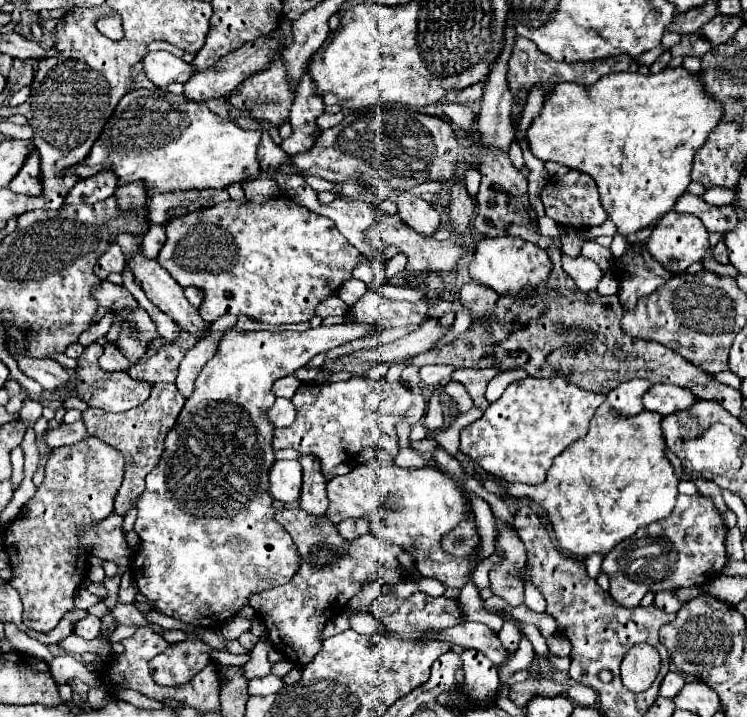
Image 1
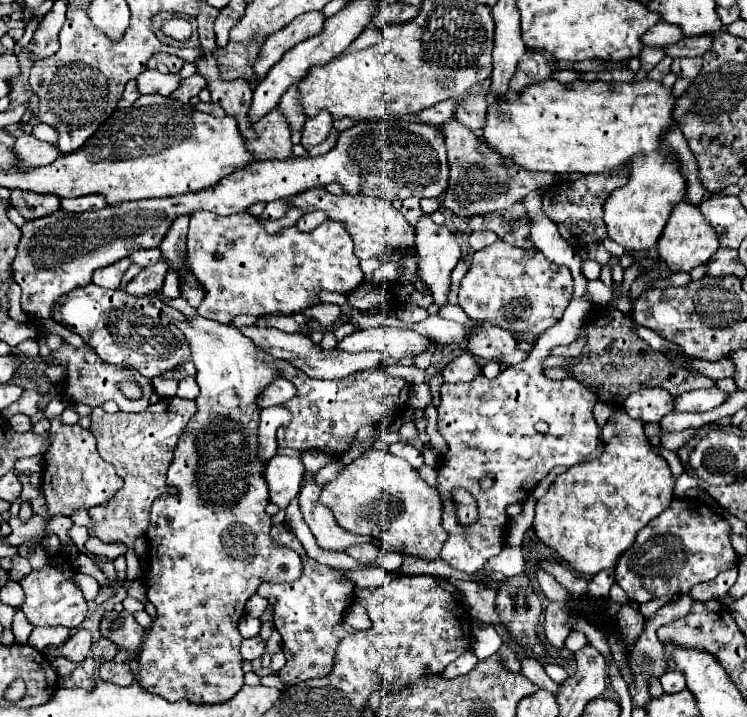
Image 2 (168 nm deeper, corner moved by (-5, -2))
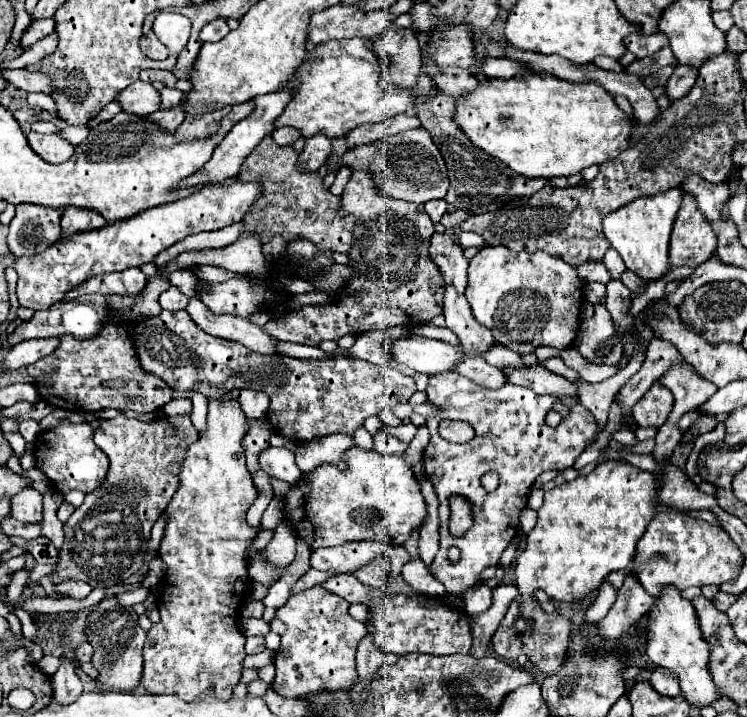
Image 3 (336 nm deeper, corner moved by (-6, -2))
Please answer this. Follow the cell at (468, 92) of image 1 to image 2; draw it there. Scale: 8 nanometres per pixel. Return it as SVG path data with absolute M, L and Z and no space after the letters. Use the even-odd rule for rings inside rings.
M437 103L421 113L417 113L417 121L421 123L431 123L431 125L439 125L439 123L445 123L447 117L453 117L453 113L447 113L447 111L453 111L451 107L445 107L445 103Z

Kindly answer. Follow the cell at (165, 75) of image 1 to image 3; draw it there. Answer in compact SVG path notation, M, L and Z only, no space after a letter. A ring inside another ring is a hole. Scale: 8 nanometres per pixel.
M134 81L128 89L118 93L116 101L120 103L124 113L136 117L148 117L150 113L160 109L160 93L144 81Z

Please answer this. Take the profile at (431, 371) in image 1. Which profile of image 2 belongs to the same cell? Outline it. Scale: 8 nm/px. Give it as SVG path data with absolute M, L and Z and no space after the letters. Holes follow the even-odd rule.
M457 355L449 365L445 365L445 369L441 371L445 383L465 383L465 381L473 381L473 377L479 375L479 365L471 355Z

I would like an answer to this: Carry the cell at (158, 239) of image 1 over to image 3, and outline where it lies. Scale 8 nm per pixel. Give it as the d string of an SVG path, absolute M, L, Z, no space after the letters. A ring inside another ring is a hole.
M150 277L146 289L138 297L118 297L108 295L106 303L110 309L110 317L106 317L102 331L86 341L78 341L74 337L60 337L60 347L42 361L36 361L34 365L28 365L26 371L34 379L34 385L44 401L48 401L52 407L68 409L68 411L100 411L106 407L118 409L118 411L158 411L168 401L172 401L174 391L160 381L160 377L154 377L152 373L146 373L138 361L134 341L130 337L130 331L126 325L130 321L140 321L148 317L158 317L162 313L162 307L158 303L158 295L166 291L166 277ZM116 379L134 379L140 383L142 393L138 397L124 397L116 389L106 387L106 381Z

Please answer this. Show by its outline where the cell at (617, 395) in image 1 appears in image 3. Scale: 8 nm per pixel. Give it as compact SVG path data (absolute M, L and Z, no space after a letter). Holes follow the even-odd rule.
M656 381L638 405L634 405L634 421L638 427L662 427L672 411L672 405L672 391Z

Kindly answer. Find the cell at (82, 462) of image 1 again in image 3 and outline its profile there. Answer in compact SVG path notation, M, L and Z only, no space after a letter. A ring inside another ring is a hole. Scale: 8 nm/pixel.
M60 423L54 429L42 431L36 439L36 469L40 469L60 493L78 489L90 493L102 483L102 477L108 471L108 457L92 441L94 429L88 423Z

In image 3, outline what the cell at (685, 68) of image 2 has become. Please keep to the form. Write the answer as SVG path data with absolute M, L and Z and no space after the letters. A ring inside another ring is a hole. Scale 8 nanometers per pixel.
M682 65L674 67L672 77L670 77L668 83L664 85L664 87L666 87L666 97L668 97L670 101L682 99L682 97L694 87L696 77L698 77L698 73L690 73L690 69L682 69Z

